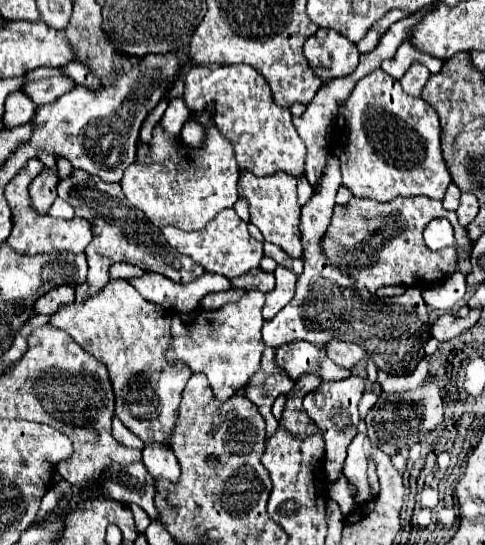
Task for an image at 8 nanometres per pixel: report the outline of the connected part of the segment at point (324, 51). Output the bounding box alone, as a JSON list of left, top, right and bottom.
[304,29,360,83]

